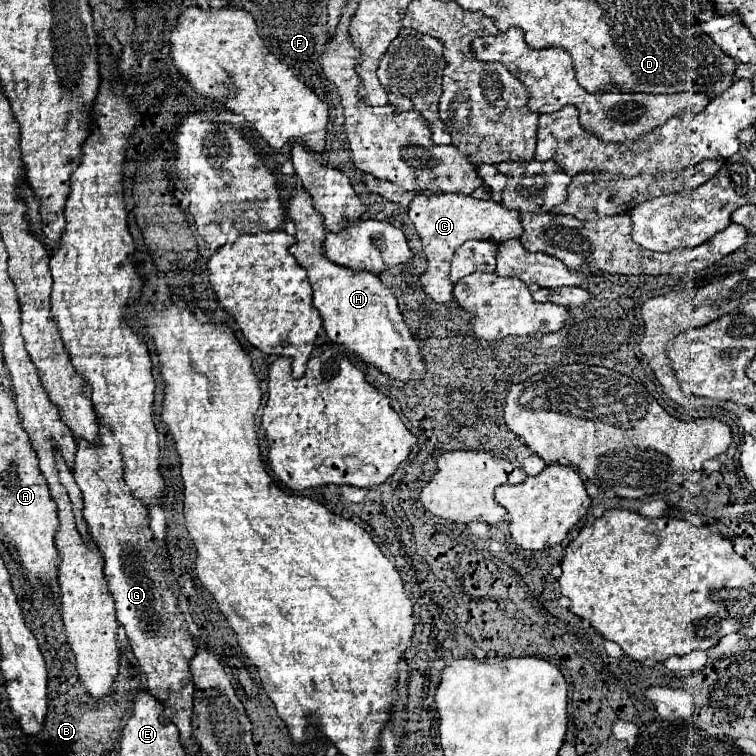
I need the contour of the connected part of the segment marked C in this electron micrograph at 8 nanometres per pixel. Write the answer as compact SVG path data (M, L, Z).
M417 194L407 210L407 216L415 230L421 236L423 252L427 256L427 268L419 276L419 282L423 286L423 292L437 304L443 304L451 308L455 302L453 298L453 282L449 280L449 262L455 254L455 250L475 238L475 240L493 240L493 242L507 242L521 236L521 224L519 224L519 212L503 208L499 202L493 200L479 200L473 196L463 194Z

